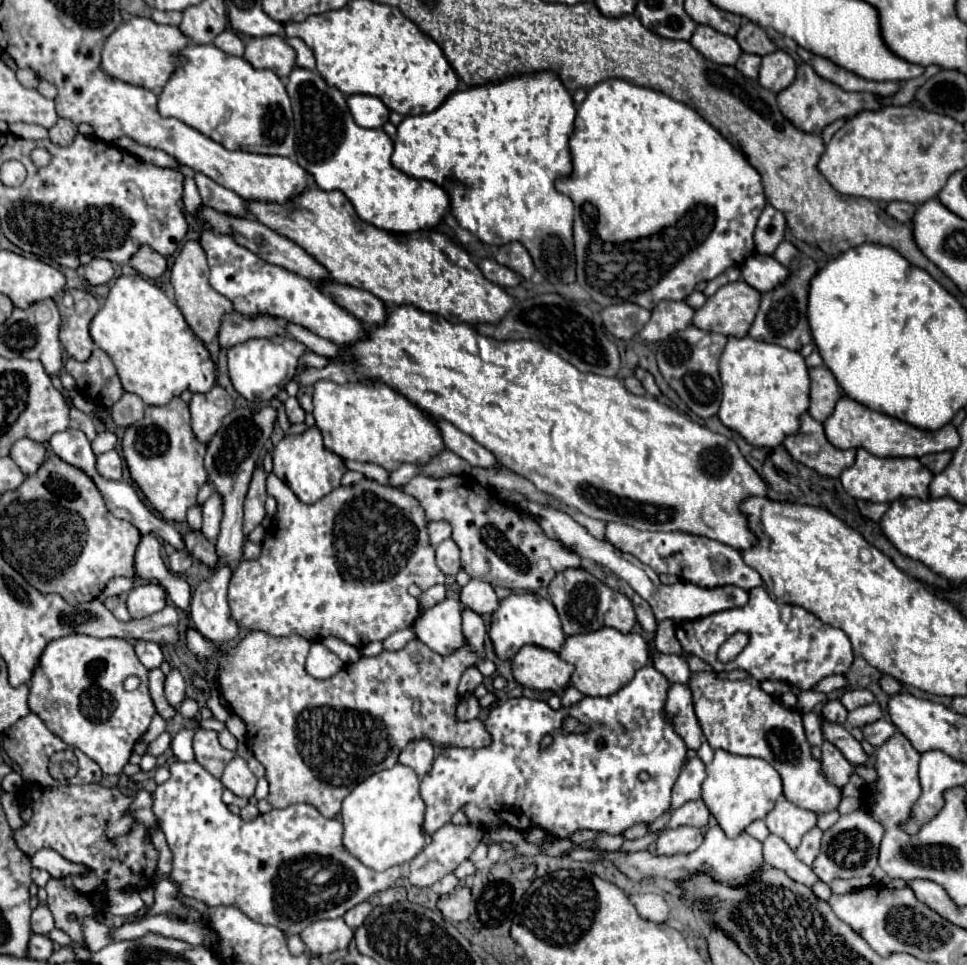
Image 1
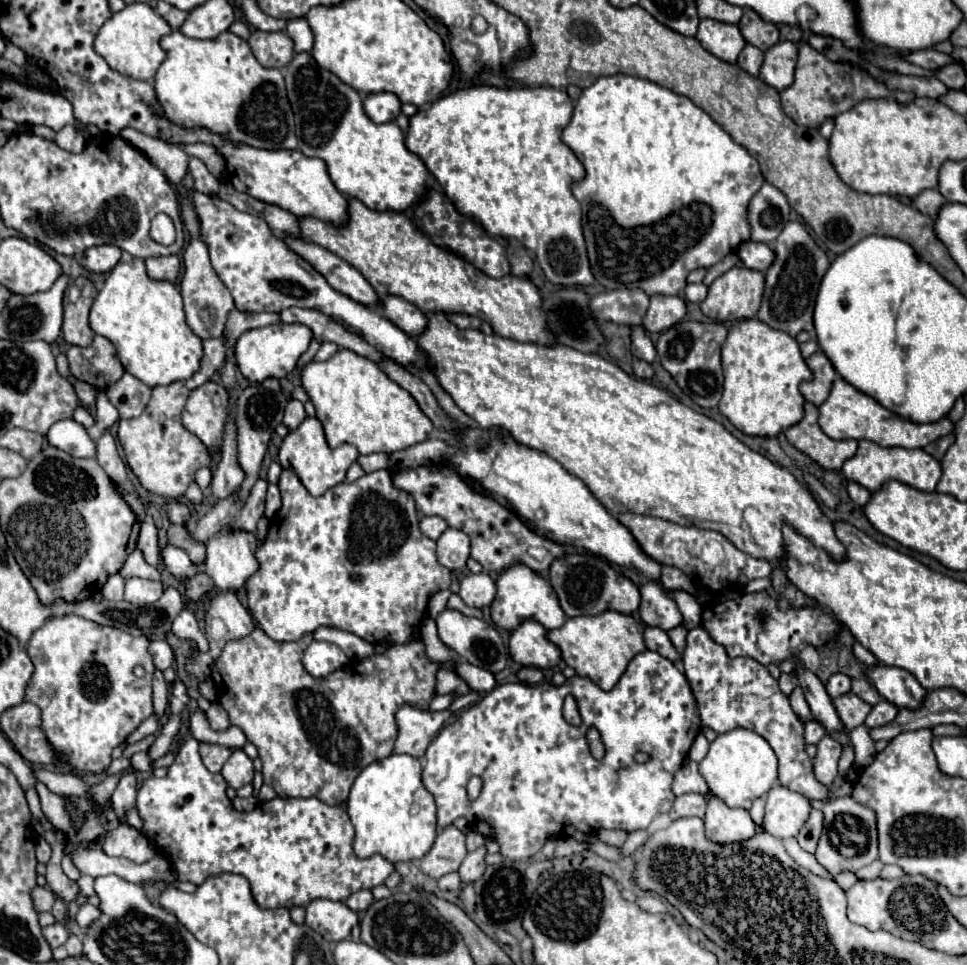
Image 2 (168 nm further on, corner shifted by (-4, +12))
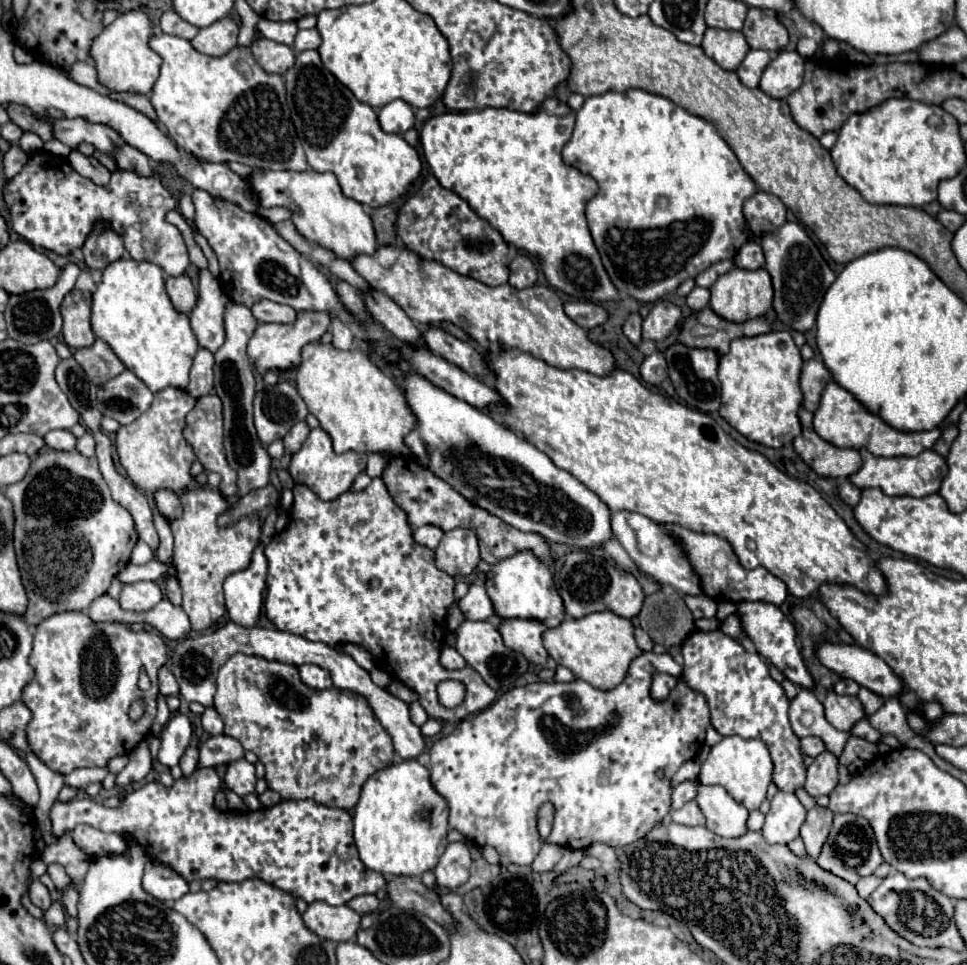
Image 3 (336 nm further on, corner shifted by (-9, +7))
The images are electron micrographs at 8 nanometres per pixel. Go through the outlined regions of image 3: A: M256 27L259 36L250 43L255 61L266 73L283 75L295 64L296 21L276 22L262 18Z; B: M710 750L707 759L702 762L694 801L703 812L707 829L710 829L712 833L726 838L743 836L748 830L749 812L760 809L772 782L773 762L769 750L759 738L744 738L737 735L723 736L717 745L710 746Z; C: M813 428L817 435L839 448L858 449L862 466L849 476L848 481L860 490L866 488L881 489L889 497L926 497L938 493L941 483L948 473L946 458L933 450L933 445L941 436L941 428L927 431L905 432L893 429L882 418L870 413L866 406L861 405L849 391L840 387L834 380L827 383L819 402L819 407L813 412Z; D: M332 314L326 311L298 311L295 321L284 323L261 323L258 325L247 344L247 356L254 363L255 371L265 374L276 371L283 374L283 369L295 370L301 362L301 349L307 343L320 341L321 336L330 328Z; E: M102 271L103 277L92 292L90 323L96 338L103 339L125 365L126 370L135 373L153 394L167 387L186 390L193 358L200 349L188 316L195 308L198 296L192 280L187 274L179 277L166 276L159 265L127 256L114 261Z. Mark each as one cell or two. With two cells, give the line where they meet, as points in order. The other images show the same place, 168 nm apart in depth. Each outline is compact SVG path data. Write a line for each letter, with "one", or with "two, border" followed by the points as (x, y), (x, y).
A: two, border (259, 36), (262, 35), (293, 48)
B: two, border (698, 782), (702, 784), (720, 784), (748, 812)
C: two, border (932, 448), (926, 448), (915, 456), (877, 456), (865, 447), (858, 449)
D: one
E: two, border (166, 276), (164, 281), (166, 295), (180, 312), (187, 314)

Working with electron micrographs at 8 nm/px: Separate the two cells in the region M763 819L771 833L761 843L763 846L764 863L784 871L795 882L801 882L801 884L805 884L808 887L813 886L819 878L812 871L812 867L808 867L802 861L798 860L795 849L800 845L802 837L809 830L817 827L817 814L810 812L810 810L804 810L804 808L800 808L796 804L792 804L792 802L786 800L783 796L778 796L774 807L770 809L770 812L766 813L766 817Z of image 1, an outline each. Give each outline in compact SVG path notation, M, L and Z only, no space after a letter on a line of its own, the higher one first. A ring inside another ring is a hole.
M783 796L776 798L774 807L763 819L769 832L782 838L792 850L798 848L809 830L817 827L817 814L792 804Z
M771 833L761 844L764 863L784 871L795 882L811 887L819 879L812 867L798 860L795 850L792 850L782 838Z

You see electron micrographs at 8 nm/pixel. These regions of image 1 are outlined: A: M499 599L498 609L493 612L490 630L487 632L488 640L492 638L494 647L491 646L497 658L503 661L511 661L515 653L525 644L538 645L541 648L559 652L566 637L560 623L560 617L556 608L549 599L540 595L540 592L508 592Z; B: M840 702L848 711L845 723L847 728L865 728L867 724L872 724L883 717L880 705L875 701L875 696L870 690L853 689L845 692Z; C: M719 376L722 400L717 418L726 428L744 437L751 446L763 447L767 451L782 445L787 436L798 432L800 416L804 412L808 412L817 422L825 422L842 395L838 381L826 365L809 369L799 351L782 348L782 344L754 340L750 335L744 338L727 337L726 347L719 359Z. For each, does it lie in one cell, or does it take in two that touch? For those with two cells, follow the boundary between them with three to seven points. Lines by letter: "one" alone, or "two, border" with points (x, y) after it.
A: one
B: two, border (875, 701), (859, 705), (848, 711)
C: two, border (809, 369), (807, 371), (810, 381), (807, 411)

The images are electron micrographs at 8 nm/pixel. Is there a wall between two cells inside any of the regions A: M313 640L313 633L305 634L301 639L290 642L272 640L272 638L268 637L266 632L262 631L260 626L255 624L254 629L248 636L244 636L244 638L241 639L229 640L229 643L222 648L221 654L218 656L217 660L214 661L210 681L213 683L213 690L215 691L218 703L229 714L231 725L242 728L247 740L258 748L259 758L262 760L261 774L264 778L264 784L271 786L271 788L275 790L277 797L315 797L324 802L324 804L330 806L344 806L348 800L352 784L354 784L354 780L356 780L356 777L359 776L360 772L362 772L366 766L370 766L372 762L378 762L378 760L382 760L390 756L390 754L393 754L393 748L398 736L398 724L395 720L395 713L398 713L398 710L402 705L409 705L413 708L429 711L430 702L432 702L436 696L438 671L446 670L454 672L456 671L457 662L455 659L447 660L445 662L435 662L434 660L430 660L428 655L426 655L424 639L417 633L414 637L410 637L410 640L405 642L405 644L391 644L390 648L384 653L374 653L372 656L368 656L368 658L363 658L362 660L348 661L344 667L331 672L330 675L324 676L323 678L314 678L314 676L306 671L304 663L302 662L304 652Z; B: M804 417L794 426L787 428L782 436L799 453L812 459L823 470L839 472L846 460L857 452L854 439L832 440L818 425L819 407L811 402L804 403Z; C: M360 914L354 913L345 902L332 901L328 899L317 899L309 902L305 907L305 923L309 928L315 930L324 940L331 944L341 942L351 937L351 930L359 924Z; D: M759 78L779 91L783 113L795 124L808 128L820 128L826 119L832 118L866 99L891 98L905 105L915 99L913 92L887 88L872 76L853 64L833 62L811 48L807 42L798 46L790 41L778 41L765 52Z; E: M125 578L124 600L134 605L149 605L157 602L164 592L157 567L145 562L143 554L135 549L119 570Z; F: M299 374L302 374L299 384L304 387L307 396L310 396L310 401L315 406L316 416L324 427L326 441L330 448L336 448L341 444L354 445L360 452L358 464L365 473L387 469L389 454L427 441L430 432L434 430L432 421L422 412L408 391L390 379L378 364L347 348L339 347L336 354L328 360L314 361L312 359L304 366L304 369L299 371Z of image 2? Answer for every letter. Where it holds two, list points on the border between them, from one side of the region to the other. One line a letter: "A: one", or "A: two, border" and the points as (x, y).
A: one
B: one
C: one
D: two, border (798, 46), (793, 80), (779, 91)
E: two, border (125, 579), (132, 576), (159, 579)
F: two, border (360, 455), (374, 452), (383, 452), (388, 455)

